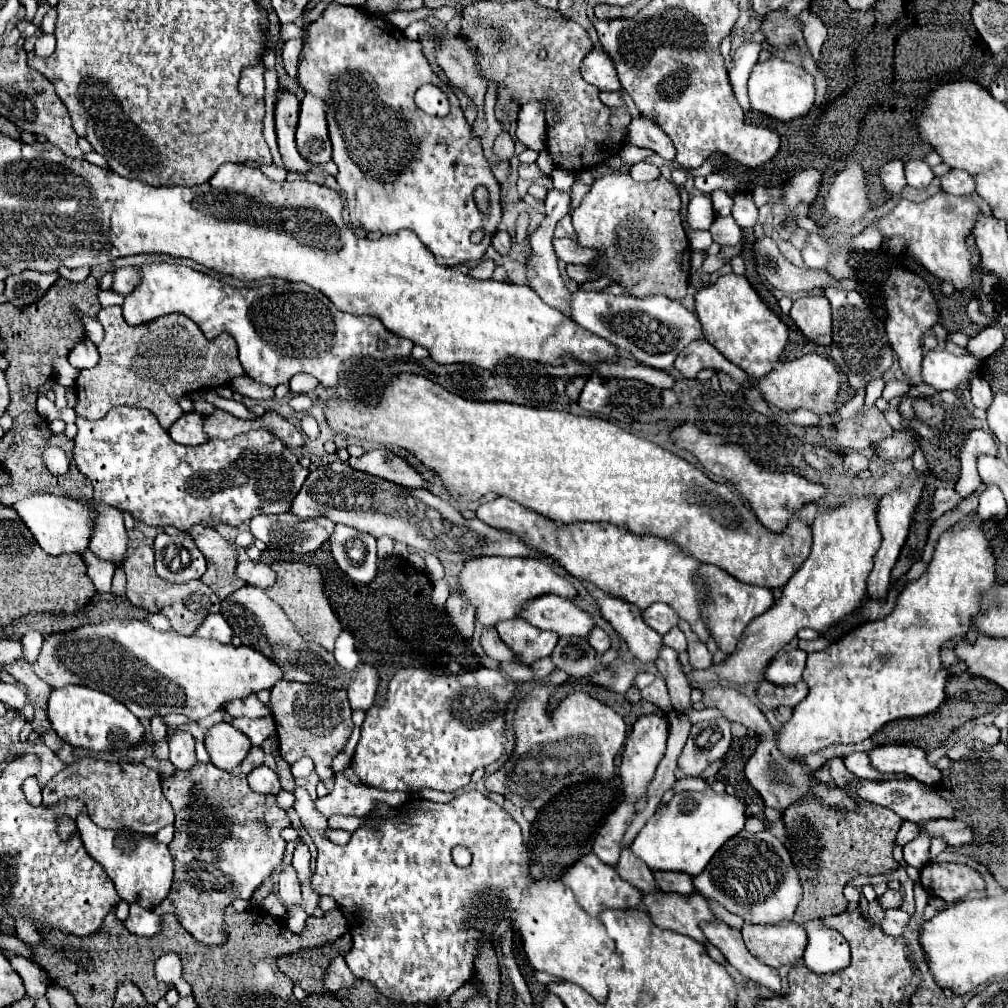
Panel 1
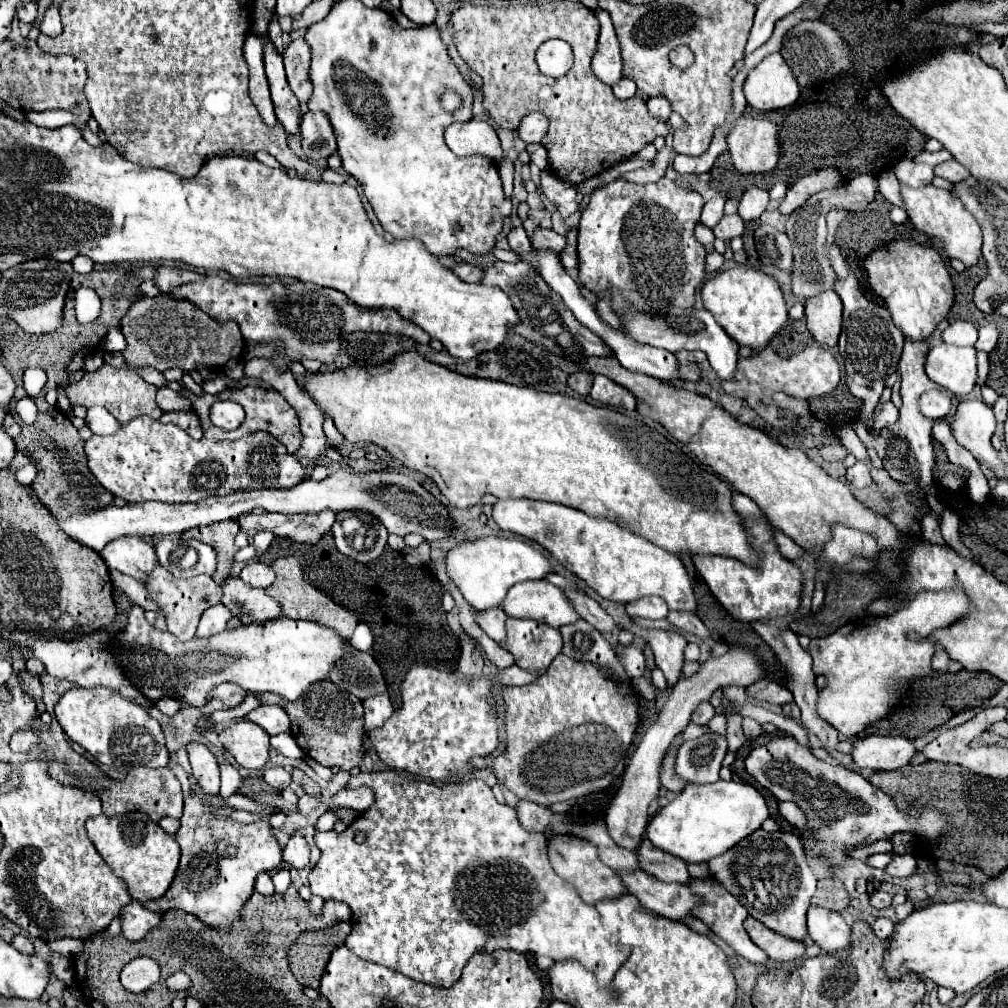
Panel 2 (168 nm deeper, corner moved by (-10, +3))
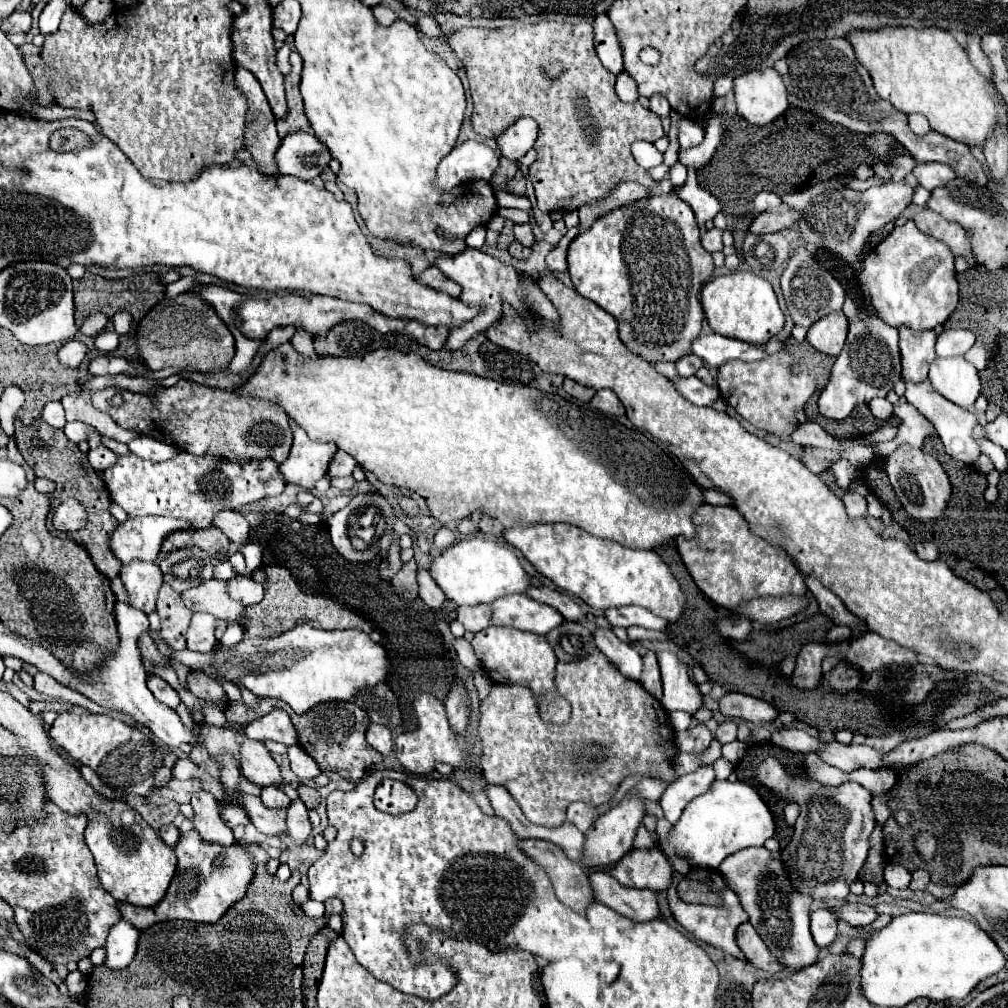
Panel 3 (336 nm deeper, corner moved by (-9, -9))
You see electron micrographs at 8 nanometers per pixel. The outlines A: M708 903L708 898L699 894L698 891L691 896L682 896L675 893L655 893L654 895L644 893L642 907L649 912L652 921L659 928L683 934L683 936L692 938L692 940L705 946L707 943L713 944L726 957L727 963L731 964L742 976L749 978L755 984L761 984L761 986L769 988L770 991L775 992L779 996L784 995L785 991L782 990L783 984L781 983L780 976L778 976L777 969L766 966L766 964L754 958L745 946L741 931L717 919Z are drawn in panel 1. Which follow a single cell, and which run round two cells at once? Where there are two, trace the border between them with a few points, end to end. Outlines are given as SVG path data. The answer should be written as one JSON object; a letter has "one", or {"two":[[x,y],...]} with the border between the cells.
{"A":{"two":[[716,919],[704,921],[700,925],[701,931],[708,942]]}}

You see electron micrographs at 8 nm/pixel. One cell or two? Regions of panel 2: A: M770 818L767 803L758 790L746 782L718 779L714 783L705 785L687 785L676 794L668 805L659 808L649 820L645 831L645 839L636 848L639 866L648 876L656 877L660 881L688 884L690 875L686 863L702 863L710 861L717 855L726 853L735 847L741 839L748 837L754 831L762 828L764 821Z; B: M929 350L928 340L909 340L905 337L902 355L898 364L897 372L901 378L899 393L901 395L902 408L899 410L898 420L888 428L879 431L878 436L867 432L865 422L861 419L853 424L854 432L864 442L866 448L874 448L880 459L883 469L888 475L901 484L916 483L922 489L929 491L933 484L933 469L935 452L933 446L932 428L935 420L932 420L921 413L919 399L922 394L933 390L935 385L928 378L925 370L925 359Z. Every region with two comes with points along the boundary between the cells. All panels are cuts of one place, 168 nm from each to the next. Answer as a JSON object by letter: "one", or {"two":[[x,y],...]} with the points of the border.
{"A":{"two":[[645,838],[662,851],[679,857],[685,863]]},"B":"one"}

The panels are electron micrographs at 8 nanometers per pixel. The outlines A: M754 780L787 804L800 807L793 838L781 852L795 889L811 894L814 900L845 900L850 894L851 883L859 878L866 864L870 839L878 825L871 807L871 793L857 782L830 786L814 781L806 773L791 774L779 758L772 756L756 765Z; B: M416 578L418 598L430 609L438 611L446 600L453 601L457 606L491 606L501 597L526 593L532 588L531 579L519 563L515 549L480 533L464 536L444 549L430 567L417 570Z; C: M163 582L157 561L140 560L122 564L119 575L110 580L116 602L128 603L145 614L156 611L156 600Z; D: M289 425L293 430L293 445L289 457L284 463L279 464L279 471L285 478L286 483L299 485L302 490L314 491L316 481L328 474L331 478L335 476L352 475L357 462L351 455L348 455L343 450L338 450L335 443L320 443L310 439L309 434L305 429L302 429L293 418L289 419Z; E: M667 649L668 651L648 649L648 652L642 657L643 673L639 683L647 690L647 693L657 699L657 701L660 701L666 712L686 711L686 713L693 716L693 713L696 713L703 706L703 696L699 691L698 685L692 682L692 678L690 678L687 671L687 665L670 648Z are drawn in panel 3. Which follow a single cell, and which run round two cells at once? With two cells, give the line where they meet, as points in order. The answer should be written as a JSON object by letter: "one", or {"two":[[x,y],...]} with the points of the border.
{"A":"one","B":{"two":[[430,567],[430,574],[446,599]]},"C":{"two":[[119,576],[128,595],[129,603]]},"D":{"two":[[338,450],[330,458],[327,467],[328,473]]},"E":{"two":[[656,651],[655,656],[661,682],[660,700]]}}

